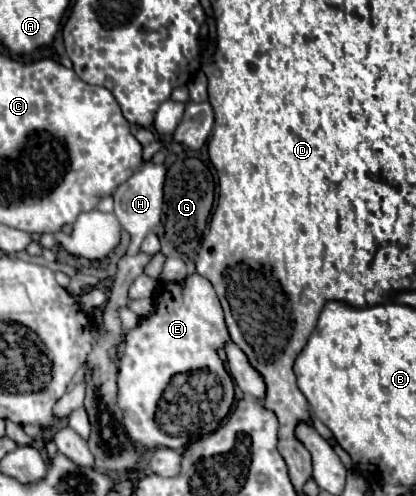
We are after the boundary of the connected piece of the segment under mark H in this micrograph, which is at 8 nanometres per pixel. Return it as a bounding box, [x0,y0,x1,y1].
[114,162,164,246]

